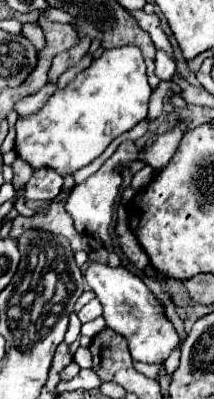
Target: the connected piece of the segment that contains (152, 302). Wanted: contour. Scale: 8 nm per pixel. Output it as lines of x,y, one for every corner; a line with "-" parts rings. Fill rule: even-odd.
90,264
86,270
86,282
96,292
96,298
104,306
104,320
110,330
128,340
128,348
134,360
148,364
162,364
172,350
180,346
180,334
168,320
164,306
154,298
146,284
126,268
110,268
106,264

